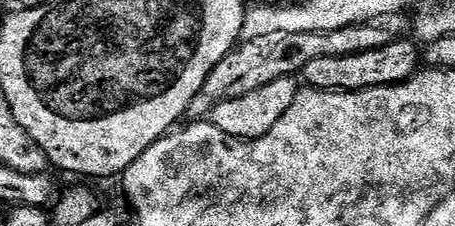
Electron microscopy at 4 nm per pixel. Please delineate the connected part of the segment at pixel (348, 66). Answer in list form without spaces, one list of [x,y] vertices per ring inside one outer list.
[[[401,38],[378,50],[366,50],[366,54],[350,54],[342,58],[318,58],[309,62],[302,73],[302,80],[309,88],[321,88],[324,92],[357,92],[367,88],[381,88],[406,82],[416,75],[422,64],[422,52],[411,39]]]

